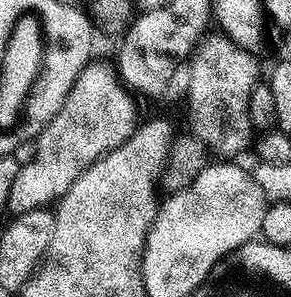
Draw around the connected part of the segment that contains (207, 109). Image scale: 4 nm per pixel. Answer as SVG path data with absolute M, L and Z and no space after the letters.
M221 34L207 35L188 60L190 77L184 107L190 111L189 131L218 158L238 158L256 140L256 130L248 118L248 98L260 83L259 57L245 52L236 42Z

